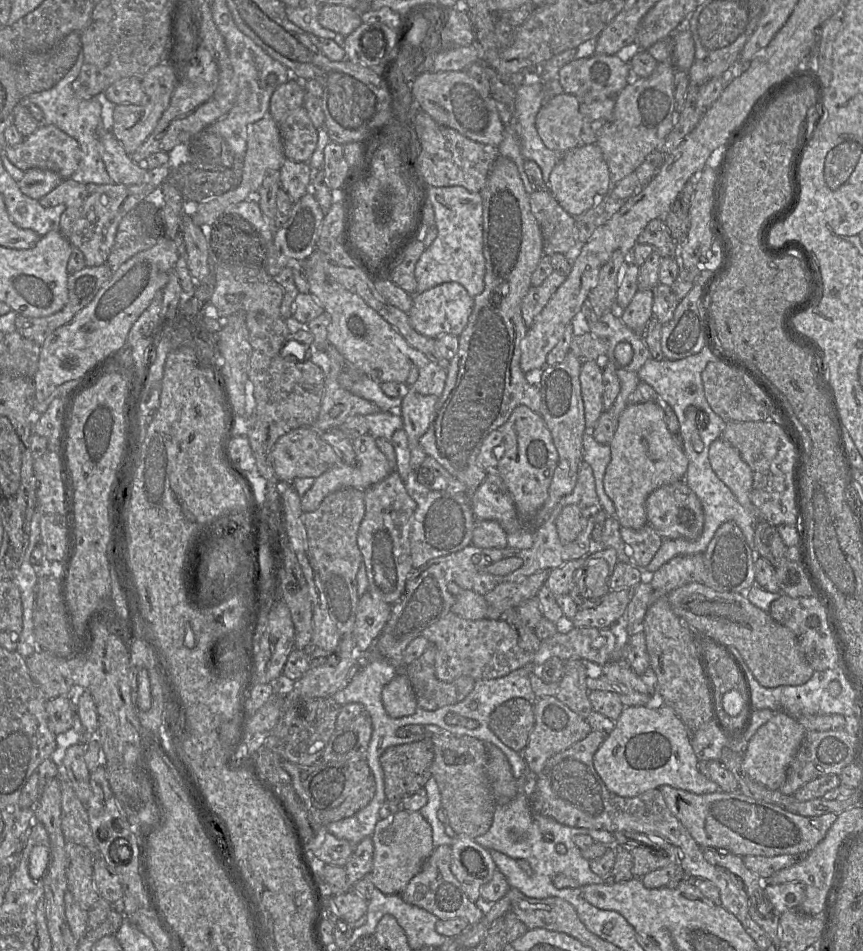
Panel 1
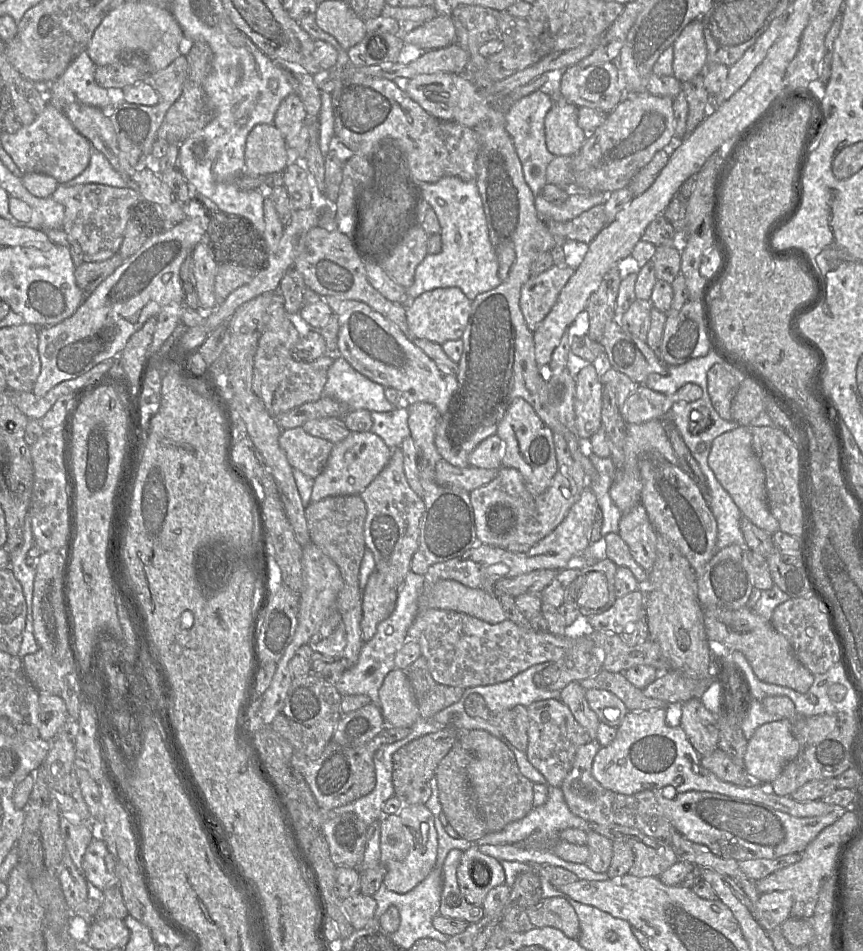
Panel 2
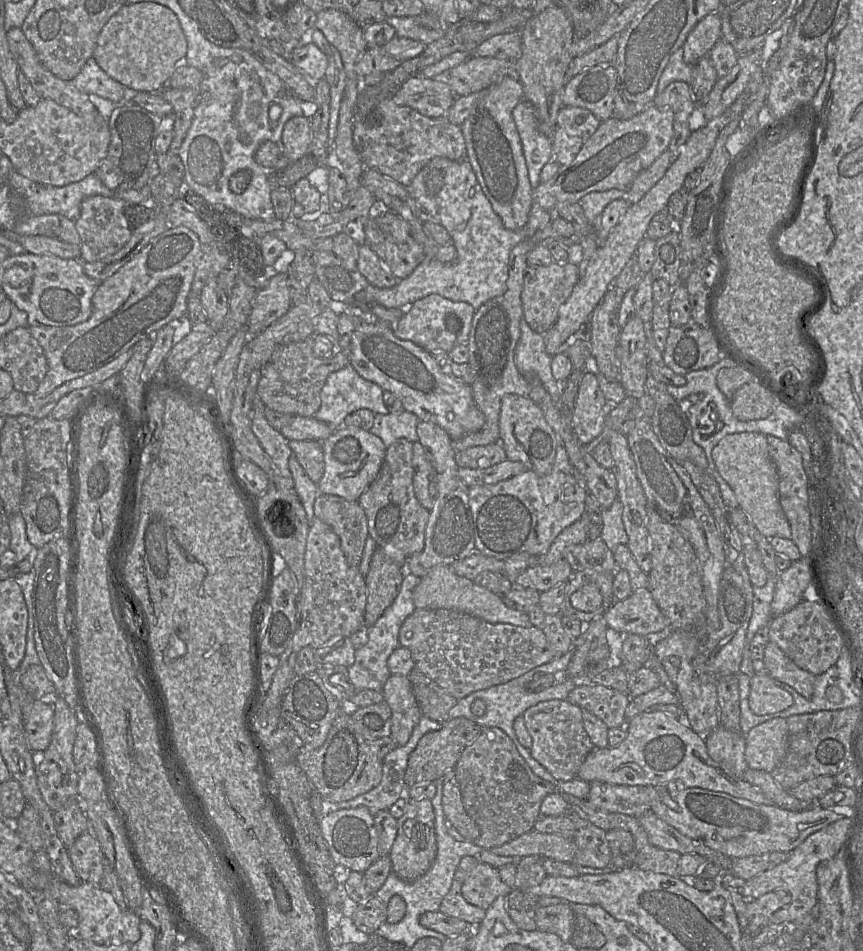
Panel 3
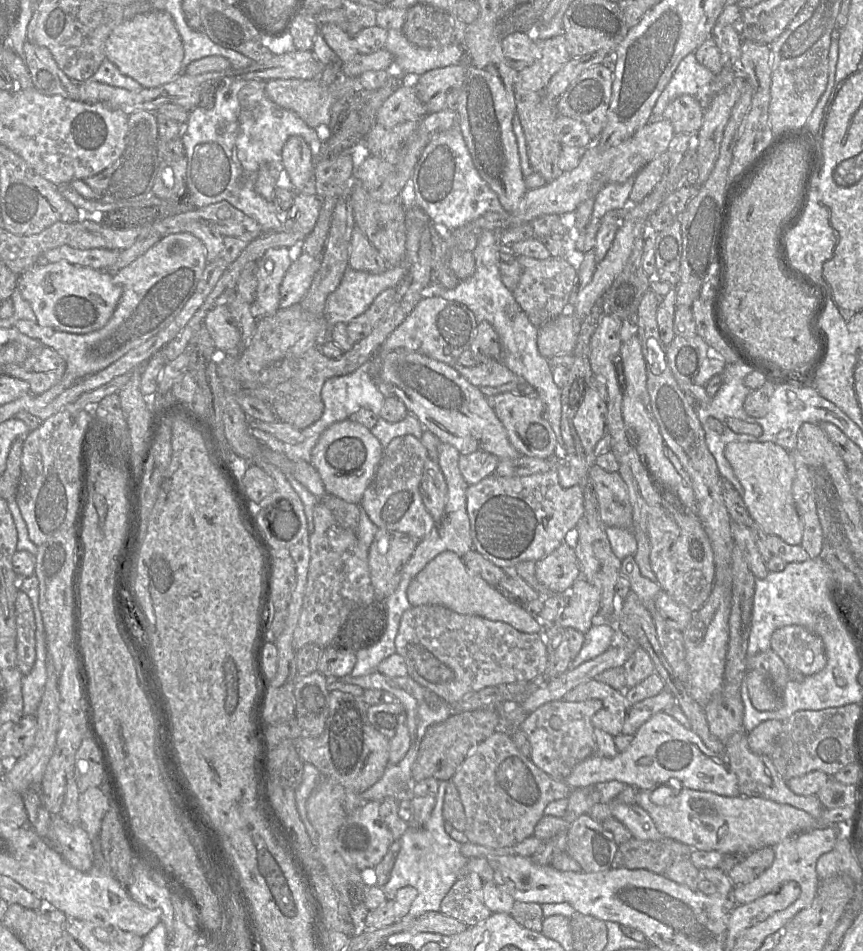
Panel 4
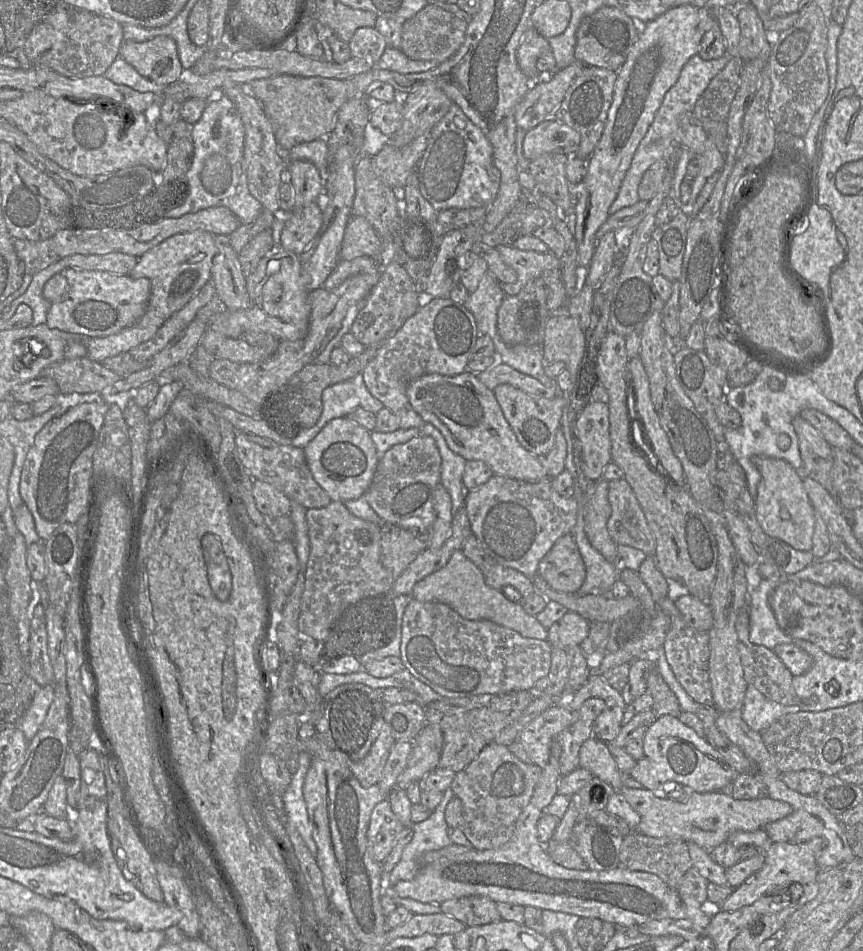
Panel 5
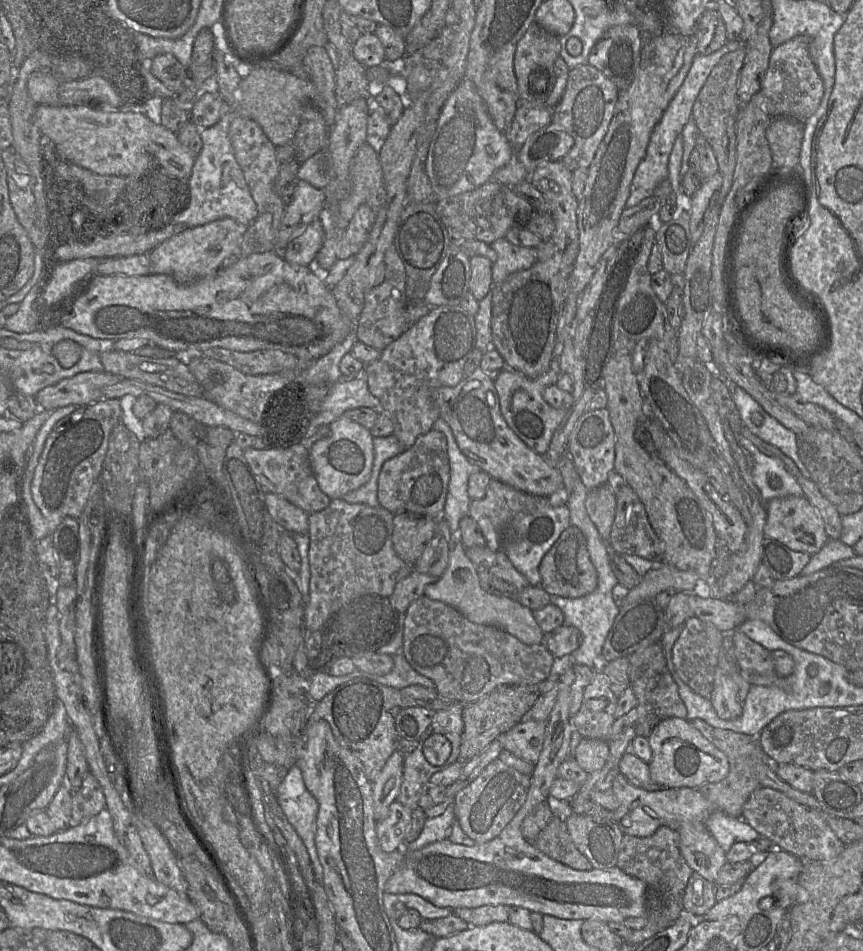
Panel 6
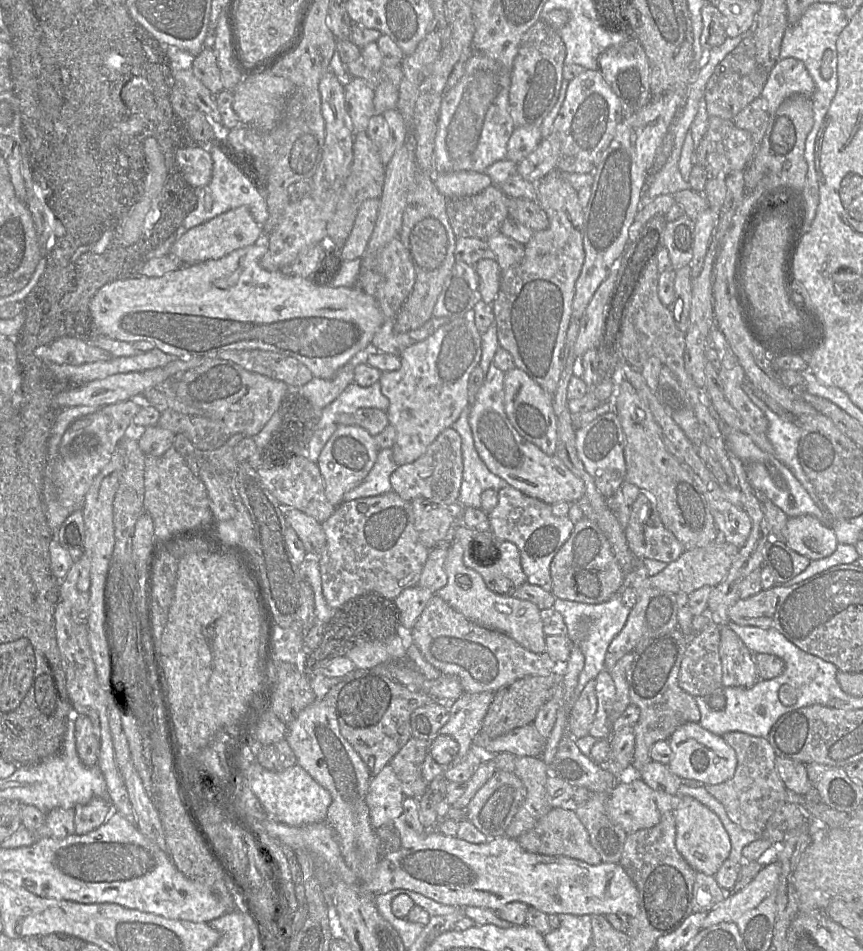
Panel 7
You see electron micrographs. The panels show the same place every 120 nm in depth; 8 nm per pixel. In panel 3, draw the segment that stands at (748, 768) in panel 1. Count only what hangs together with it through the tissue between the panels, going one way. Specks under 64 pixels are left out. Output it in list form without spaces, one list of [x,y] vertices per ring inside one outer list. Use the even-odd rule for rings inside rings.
[[[773,718],[753,727],[745,736],[748,768],[772,773],[786,754],[788,726],[785,718]]]

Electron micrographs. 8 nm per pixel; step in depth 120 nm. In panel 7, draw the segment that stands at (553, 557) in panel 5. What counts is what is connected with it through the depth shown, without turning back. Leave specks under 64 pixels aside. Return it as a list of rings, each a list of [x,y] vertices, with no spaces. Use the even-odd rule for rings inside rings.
[[[586,517],[575,523],[570,537],[556,553],[550,564],[550,574],[551,592],[556,598],[586,604],[606,602],[625,586],[625,576],[607,537]]]

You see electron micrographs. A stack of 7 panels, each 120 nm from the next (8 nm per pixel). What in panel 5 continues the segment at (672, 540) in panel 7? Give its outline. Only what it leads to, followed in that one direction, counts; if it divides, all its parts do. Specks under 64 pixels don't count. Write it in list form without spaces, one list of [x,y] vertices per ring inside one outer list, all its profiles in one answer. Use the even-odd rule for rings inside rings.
[[[624,478],[609,481],[608,500],[611,516],[607,529],[614,542],[654,557],[655,538],[632,488]]]

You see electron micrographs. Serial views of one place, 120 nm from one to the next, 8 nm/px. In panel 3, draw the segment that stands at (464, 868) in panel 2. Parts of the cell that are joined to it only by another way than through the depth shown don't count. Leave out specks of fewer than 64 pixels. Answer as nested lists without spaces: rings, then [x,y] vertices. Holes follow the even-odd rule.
[[[479,861],[464,881],[461,892],[466,902],[486,910],[498,896],[508,896],[511,888],[501,879],[498,868]]]

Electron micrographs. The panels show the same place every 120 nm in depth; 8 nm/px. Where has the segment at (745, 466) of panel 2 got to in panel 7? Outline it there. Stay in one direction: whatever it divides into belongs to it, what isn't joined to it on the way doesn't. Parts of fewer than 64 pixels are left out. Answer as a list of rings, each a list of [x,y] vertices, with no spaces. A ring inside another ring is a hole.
[[[811,515],[789,517],[782,531],[782,540],[810,560],[830,556],[838,545],[832,528]]]

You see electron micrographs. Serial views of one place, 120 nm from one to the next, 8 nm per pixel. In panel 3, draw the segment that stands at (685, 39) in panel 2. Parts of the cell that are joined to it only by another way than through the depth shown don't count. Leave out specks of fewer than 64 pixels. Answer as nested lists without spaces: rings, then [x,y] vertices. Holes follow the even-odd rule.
[[[710,13],[702,18],[688,34],[682,49],[683,60],[688,65],[708,56],[715,43],[722,38],[719,13]]]

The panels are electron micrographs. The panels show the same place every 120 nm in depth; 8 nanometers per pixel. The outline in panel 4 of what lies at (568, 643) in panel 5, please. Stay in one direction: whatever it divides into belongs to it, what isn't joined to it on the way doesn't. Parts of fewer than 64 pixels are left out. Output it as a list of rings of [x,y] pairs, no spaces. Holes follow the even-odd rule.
[[[579,577],[568,592],[568,603],[555,620],[562,628],[573,628],[584,635],[593,626],[593,617],[599,612],[599,589],[585,578]]]

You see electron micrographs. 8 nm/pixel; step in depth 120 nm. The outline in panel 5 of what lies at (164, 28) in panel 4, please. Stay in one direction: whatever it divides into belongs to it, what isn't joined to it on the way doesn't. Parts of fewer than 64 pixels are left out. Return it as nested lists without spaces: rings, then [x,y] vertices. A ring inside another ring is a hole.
[[[168,36],[145,42],[124,41],[119,55],[141,76],[158,85],[175,83],[183,71],[176,42]]]

